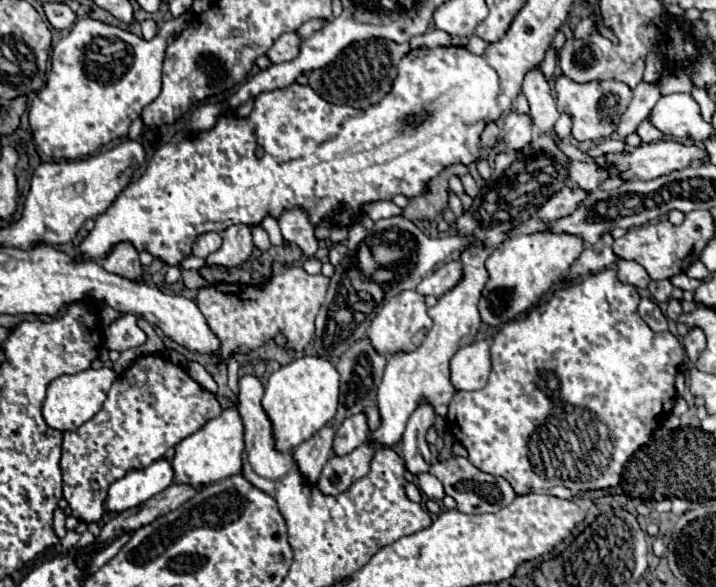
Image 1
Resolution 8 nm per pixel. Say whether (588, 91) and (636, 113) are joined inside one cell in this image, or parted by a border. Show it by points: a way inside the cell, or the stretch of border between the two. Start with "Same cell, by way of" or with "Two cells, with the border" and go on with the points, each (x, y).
Two cells, with the border (616, 132), (621, 116), (627, 111), (627, 108), (629, 107), (631, 100), (633, 99), (633, 91)

